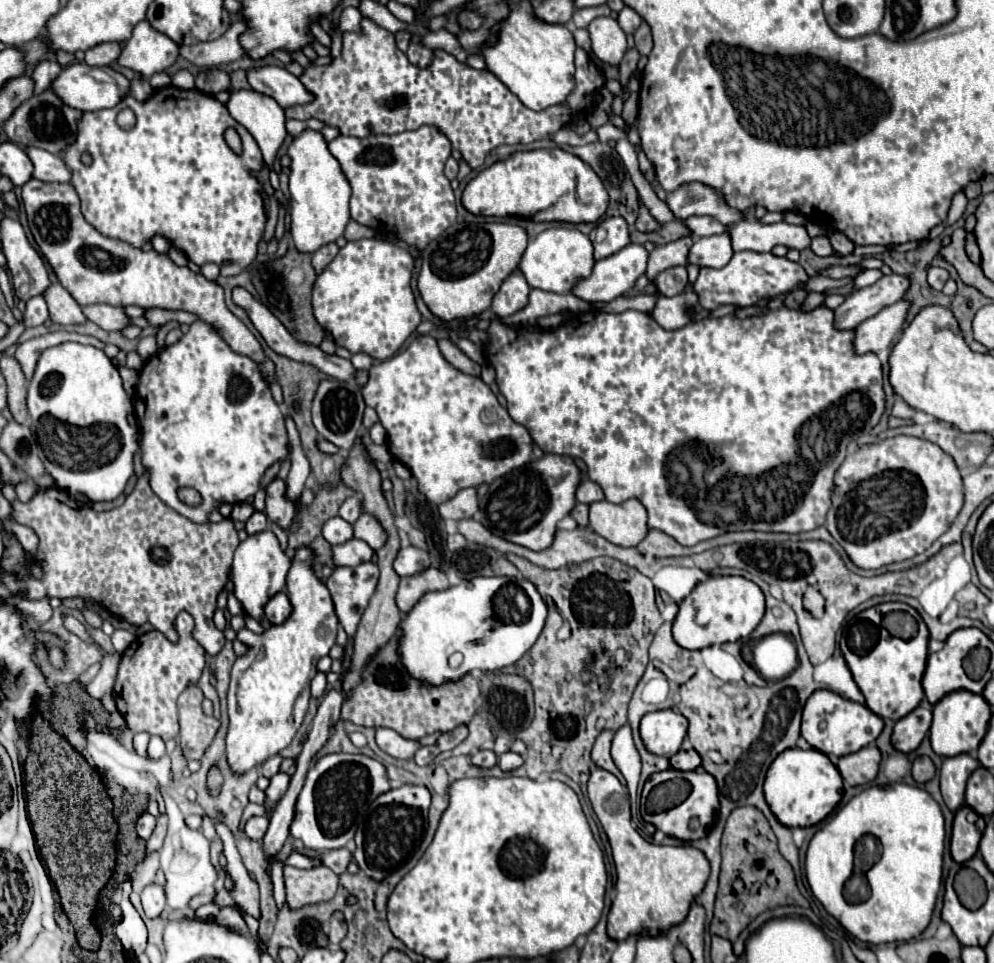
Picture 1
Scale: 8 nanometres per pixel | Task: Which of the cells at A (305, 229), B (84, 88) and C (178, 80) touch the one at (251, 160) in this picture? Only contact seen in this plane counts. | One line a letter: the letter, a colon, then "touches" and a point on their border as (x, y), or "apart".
A: apart
B: touches (106, 108)
C: touches (182, 88)

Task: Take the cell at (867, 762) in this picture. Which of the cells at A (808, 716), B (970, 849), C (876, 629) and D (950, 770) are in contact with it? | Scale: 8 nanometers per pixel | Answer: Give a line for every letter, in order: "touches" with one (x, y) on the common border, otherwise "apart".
A: touches (856, 750)
B: apart
C: apart
D: apart

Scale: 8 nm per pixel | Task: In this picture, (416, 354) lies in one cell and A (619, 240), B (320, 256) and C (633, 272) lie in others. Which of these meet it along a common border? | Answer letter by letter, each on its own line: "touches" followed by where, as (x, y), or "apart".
A: apart
B: apart
C: apart

